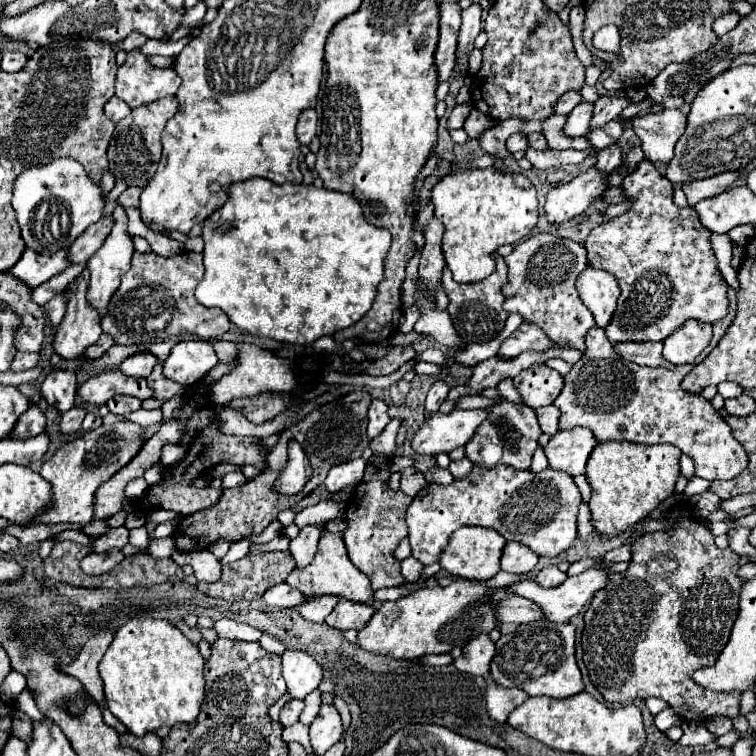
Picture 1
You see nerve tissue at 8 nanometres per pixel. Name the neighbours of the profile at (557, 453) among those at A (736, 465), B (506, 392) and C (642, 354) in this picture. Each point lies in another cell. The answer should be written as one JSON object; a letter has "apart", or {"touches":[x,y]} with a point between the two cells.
{"A":{"touches":[583,427]},"B":"apart","C":"apart"}

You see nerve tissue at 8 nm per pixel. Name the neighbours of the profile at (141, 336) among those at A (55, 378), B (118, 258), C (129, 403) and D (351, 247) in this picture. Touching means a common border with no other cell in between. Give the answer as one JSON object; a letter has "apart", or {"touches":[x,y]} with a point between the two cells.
{"A":"apart","B":{"touches":[120,282]},"C":"apart","D":{"touches":[202,303]}}

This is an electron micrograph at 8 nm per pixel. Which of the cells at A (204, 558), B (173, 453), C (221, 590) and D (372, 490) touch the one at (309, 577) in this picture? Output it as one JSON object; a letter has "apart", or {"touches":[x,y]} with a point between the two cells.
{"A":"apart","B":"apart","C":{"touches":[288,574]},"D":{"touches":[355,565]}}

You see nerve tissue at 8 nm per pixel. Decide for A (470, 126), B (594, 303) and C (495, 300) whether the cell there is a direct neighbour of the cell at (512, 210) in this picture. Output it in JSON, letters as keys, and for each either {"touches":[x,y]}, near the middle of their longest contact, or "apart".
{"A":"apart","B":"apart","C":{"touches":[474,281]}}

